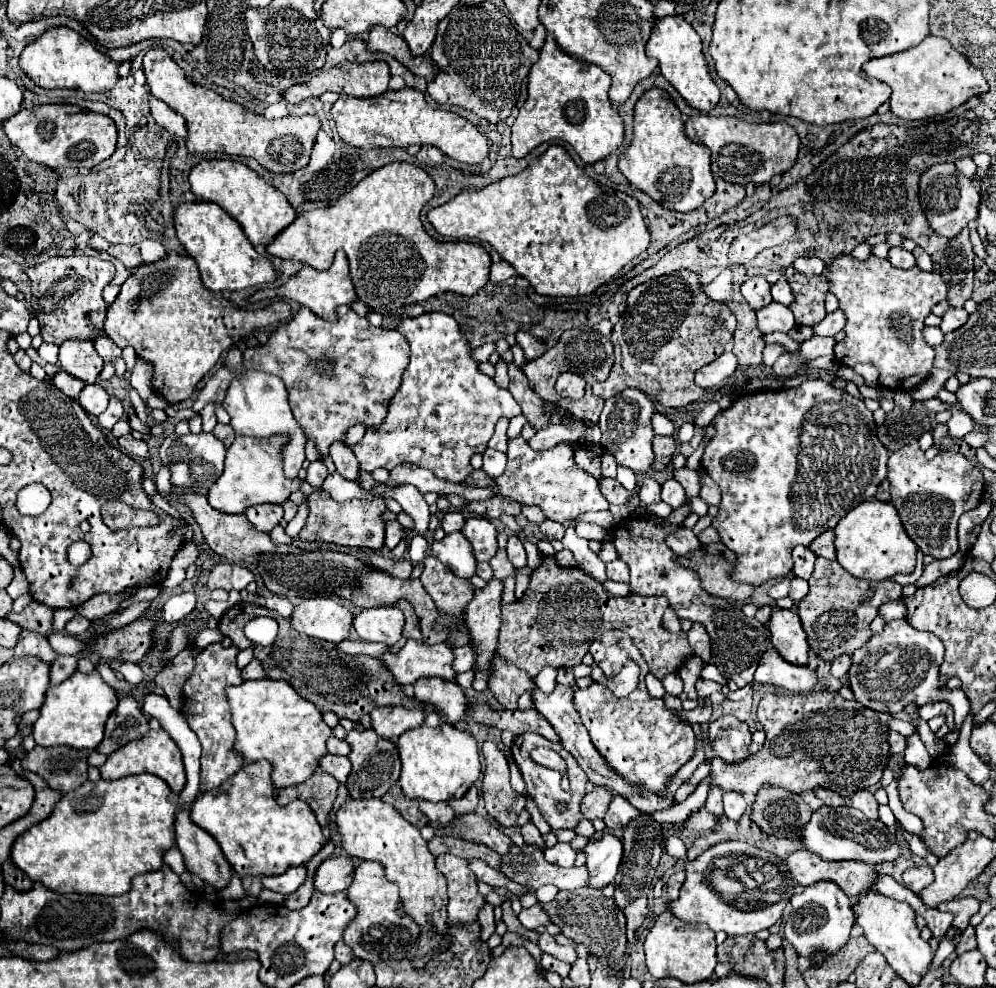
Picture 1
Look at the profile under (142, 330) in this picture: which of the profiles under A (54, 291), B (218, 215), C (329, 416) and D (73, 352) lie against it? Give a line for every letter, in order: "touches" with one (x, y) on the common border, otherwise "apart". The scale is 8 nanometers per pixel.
A: touches (104, 320)
B: touches (200, 275)
C: touches (283, 322)
D: apart

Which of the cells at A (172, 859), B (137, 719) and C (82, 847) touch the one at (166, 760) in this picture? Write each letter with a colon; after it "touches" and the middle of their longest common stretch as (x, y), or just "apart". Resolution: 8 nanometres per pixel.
A: apart
B: touches (130, 741)
C: touches (142, 773)

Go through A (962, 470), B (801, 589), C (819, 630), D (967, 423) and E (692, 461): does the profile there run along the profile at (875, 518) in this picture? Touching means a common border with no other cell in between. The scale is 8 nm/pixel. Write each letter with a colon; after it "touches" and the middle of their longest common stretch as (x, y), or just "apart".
A: touches (902, 526)
B: apart
C: touches (858, 577)
D: apart
E: apart

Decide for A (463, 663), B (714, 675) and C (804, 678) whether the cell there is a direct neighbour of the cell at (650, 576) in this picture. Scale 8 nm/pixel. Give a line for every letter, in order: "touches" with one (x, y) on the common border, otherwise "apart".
A: apart
B: touches (718, 669)
C: touches (758, 663)

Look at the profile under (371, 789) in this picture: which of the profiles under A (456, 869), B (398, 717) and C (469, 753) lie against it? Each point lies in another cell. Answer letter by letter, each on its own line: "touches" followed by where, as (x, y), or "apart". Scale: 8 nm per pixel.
A: apart
B: touches (379, 736)
C: touches (399, 759)

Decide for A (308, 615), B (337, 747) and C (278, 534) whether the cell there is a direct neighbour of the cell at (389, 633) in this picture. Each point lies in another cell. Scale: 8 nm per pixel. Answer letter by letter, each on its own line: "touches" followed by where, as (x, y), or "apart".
A: touches (352, 625)
B: apart
C: apart

